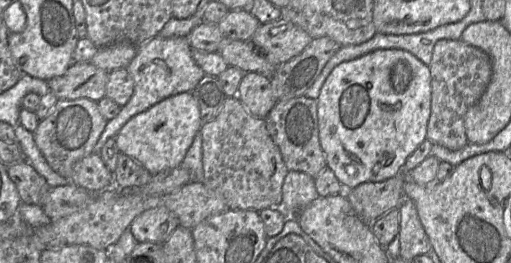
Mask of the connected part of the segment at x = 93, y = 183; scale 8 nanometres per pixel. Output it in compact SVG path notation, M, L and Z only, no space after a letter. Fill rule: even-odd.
M92 153L73 166L71 183L89 191L102 191L114 185L114 173L107 169L100 154Z

